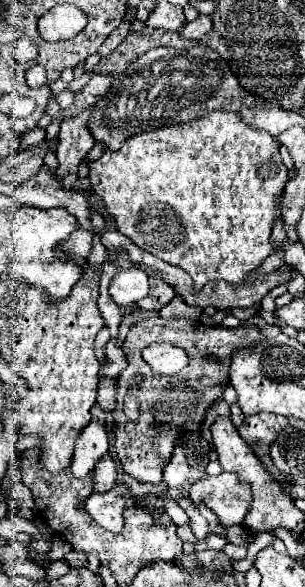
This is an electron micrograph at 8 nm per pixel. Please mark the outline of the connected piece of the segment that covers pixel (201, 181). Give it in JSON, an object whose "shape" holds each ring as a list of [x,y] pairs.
{"shape":[[[211,111],[189,123],[135,135],[119,151],[105,151],[99,161],[91,163],[89,181],[91,189],[101,195],[105,215],[115,221],[117,231],[161,261],[185,269],[197,291],[221,279],[229,285],[241,283],[275,251],[269,239],[279,217],[275,199],[287,183],[287,167],[279,157],[279,143],[267,131],[247,127],[231,111]]]}

